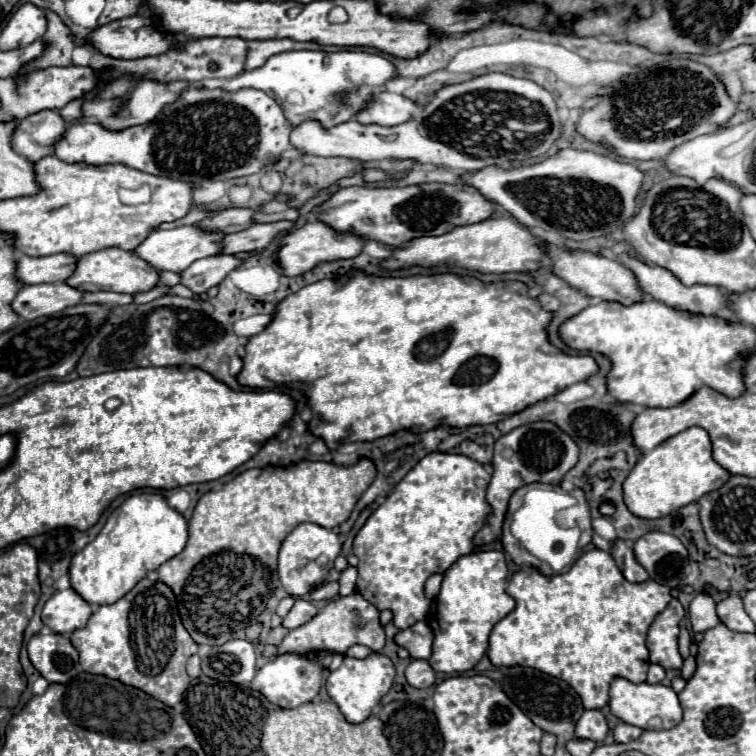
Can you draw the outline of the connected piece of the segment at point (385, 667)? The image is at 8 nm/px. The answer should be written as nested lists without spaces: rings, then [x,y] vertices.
[[[372,654],[364,660],[344,656],[342,666],[338,670],[330,672],[330,676],[326,680],[326,690],[328,690],[328,696],[338,704],[340,712],[346,716],[348,722],[364,722],[372,714],[372,708],[390,690],[394,676],[396,676],[396,672],[394,672],[392,660],[382,654]]]

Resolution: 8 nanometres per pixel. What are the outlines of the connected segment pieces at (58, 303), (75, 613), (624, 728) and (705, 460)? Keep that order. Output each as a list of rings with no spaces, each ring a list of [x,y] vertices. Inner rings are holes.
[[[66,282],[34,284],[34,286],[24,286],[16,294],[12,308],[24,320],[34,320],[38,316],[60,312],[70,304],[78,304],[82,302],[84,296],[86,292],[78,292],[78,288],[70,288],[70,284]]]
[[[72,588],[54,592],[42,610],[42,622],[50,626],[52,632],[70,634],[86,626],[86,620],[92,614],[92,606],[84,602]]]
[[[620,722],[620,724],[614,728],[614,740],[616,740],[618,744],[626,744],[626,742],[630,742],[630,740],[636,740],[640,734],[642,734],[640,728],[630,726],[630,724],[624,724],[624,722]]]
[[[694,426],[640,456],[622,484],[624,504],[634,516],[656,520],[686,504],[698,502],[704,494],[720,488],[728,478],[730,472],[712,460],[712,444],[706,430]]]

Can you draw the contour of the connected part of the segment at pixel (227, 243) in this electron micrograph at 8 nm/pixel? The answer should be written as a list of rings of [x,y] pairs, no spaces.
[[[288,220],[270,222],[270,224],[254,224],[248,230],[230,234],[224,238],[224,254],[238,254],[238,252],[252,252],[268,248],[276,236],[294,230],[296,224]]]

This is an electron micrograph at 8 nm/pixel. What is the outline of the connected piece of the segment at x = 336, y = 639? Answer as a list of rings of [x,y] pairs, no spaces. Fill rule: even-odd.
[[[352,594],[352,596],[340,596],[338,600],[328,602],[324,610],[320,610],[318,616],[314,616],[308,624],[290,630],[288,636],[282,640],[278,646],[278,654],[286,652],[298,652],[300,656],[308,654],[320,654],[320,652],[330,652],[330,654],[346,654],[350,646],[362,644],[368,646],[372,652],[380,652],[384,648],[386,636],[384,628],[378,622],[378,610],[362,596],[362,594]]]

